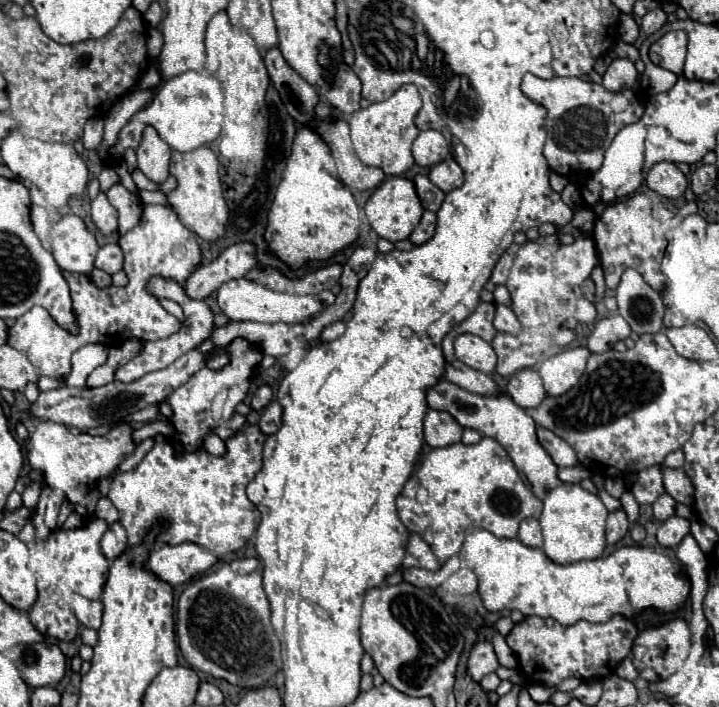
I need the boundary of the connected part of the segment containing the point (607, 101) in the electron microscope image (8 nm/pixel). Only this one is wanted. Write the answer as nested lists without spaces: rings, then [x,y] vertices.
[[[525,74],[521,92],[547,110],[547,140],[543,154],[549,162],[549,168],[561,176],[599,170],[605,150],[609,148],[617,132],[643,116],[643,102],[633,90],[613,94],[601,84],[581,78],[553,76],[551,80],[543,80],[533,74]]]

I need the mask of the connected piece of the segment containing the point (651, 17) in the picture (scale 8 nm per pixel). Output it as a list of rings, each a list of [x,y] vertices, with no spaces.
[[[655,8],[651,12],[647,12],[640,21],[640,32],[645,36],[651,36],[654,34],[667,22],[667,16],[661,8]]]

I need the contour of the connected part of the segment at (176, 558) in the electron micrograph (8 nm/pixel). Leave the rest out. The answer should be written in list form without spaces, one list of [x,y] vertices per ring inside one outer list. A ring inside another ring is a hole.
[[[161,544],[159,548],[153,548],[149,558],[145,560],[143,568],[151,570],[159,580],[179,586],[187,580],[203,574],[217,562],[217,556],[211,552],[205,552],[197,544]]]

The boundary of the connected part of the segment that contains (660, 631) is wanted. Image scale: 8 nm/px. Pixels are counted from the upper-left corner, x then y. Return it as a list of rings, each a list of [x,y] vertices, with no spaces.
[[[681,618],[667,620],[665,624],[657,626],[657,628],[645,628],[637,636],[633,650],[631,650],[631,660],[641,678],[645,678],[647,682],[661,682],[661,680],[669,678],[671,674],[675,674],[683,666],[683,662],[689,656],[689,648],[691,648],[689,624]]]

